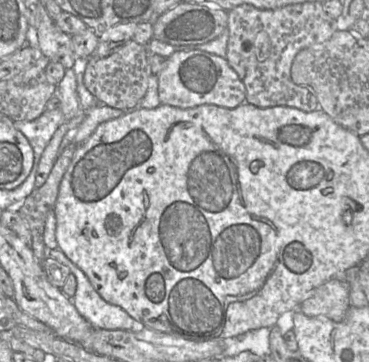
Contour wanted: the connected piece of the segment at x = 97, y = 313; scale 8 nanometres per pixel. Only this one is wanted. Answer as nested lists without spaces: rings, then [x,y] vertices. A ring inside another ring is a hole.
[[[59,249],[52,258],[66,265],[77,280],[77,288],[71,298],[80,315],[94,329],[130,330],[135,325],[132,318],[120,306],[105,301],[93,288],[86,274]]]

